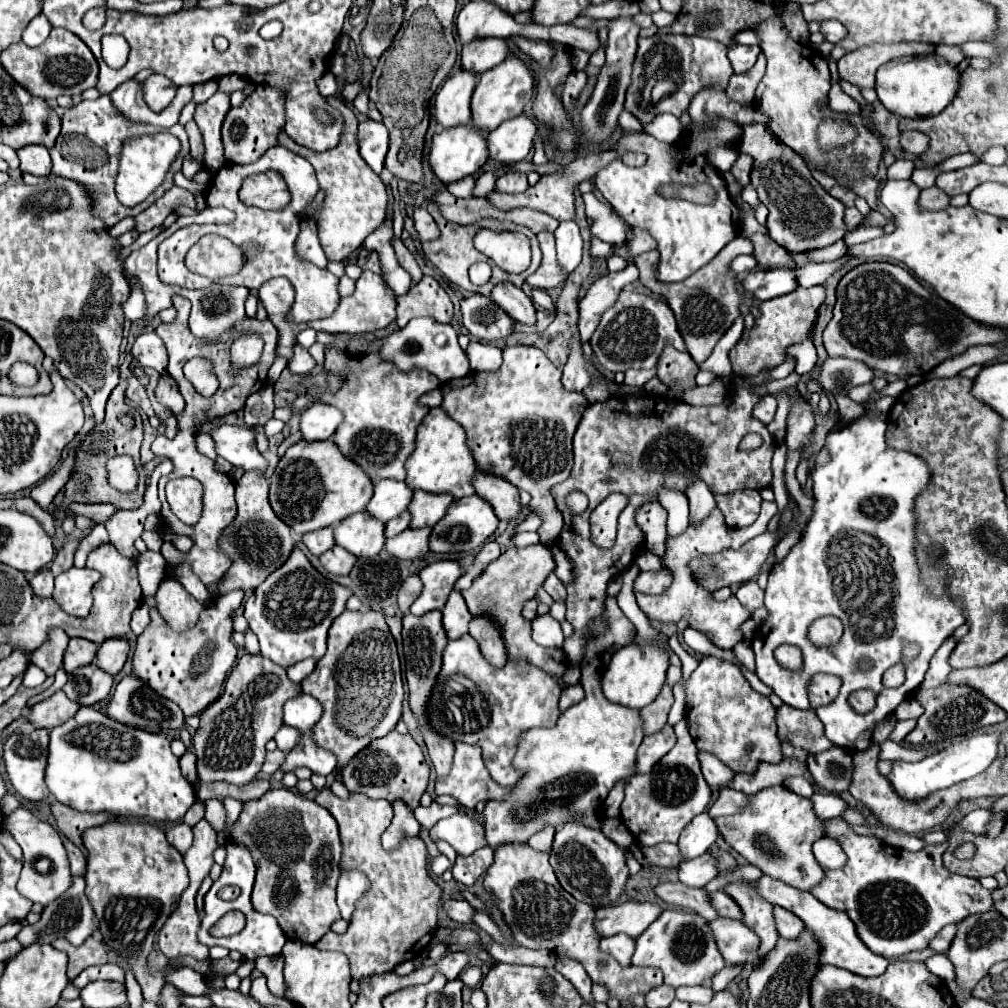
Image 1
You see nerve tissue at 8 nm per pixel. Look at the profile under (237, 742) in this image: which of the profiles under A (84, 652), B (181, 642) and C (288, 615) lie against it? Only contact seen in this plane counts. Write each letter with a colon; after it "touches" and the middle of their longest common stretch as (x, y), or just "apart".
A: apart
B: touches (221, 689)
C: touches (272, 661)

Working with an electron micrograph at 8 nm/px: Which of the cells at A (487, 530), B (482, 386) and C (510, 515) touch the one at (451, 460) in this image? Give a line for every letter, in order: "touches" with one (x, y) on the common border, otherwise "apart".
A: touches (466, 495)
B: touches (465, 433)
C: touches (473, 482)

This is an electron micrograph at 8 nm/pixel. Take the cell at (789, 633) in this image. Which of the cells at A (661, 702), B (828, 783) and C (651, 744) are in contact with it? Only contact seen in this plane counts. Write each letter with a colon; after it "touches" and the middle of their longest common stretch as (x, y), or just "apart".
A: apart
B: touches (842, 747)
C: apart

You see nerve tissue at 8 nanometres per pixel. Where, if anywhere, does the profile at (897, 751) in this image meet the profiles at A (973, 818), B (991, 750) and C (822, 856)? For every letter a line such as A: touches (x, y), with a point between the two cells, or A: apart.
A: apart
B: touches (913, 762)
C: apart

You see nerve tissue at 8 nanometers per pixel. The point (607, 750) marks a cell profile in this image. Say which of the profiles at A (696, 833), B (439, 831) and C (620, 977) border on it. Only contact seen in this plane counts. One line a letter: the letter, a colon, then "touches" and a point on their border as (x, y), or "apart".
A: apart
B: touches (485, 834)
C: touches (510, 842)

